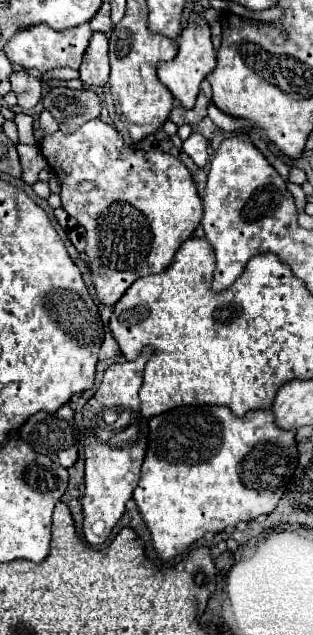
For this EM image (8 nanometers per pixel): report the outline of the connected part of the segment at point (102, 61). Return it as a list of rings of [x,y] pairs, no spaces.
[[[92,32],[80,66],[80,80],[90,86],[104,86],[108,84],[108,72],[108,38],[102,32]]]

